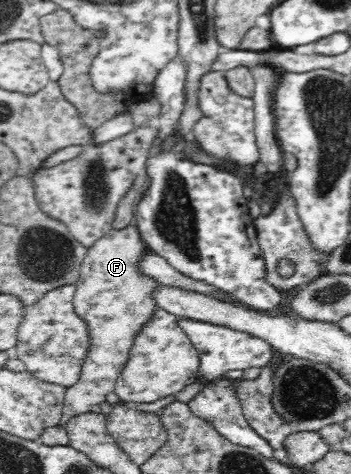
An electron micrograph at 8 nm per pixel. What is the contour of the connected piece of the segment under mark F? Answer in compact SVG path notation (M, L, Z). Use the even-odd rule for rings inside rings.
M133 224L124 230L110 230L83 258L80 278L75 282L73 308L86 322L91 342L78 382L65 387L63 413L59 420L61 427L74 416L90 412L92 406L104 402L110 392L115 392L116 379L128 360L138 330L153 318L158 308L153 293L159 282L138 270L138 262L147 251Z

